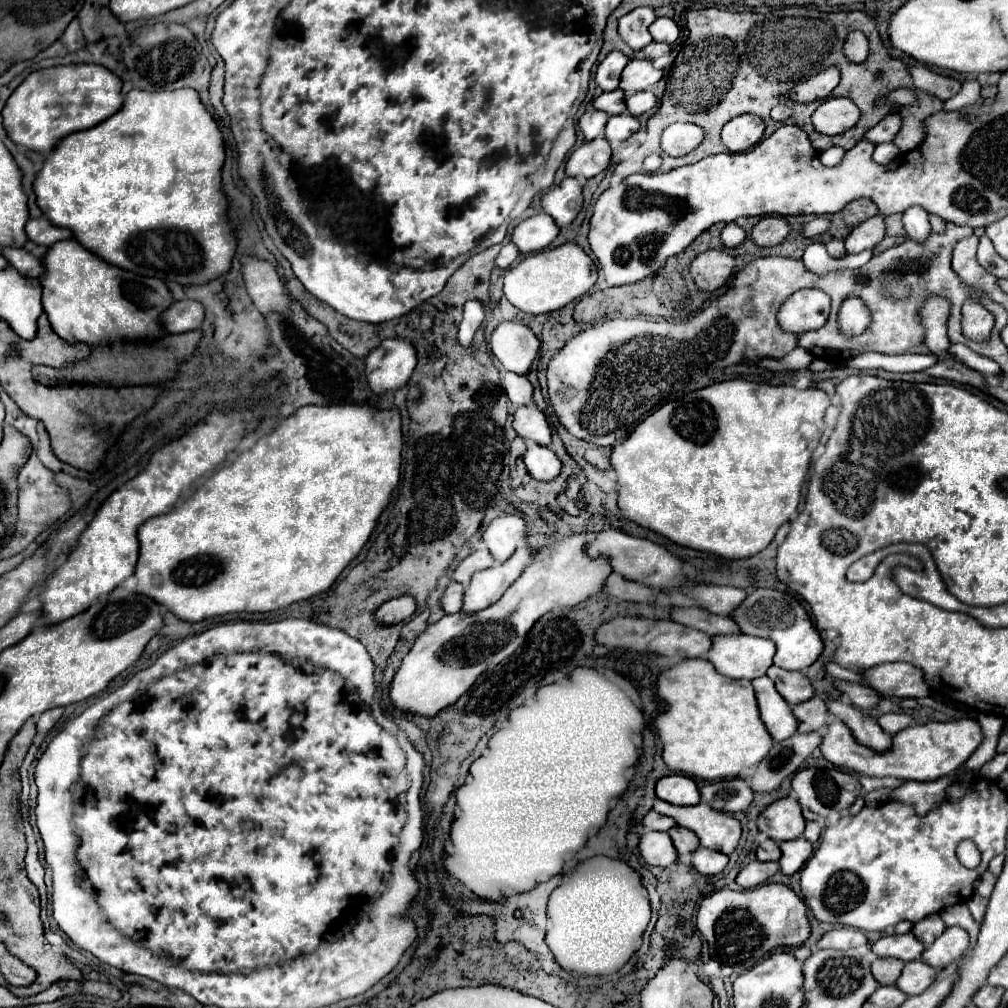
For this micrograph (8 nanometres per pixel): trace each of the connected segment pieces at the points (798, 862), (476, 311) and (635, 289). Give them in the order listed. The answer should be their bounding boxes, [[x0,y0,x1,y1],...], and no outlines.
[[778,838,814,874],[458,300,484,346],[574,223,726,322]]

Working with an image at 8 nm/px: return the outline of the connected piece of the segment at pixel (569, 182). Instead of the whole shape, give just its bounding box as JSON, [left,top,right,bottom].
[542,178,582,226]

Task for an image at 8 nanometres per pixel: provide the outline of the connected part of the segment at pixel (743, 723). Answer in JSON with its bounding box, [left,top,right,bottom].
[656,660,774,780]

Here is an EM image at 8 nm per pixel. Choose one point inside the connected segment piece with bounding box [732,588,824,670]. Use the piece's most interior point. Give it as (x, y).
(770, 614)

